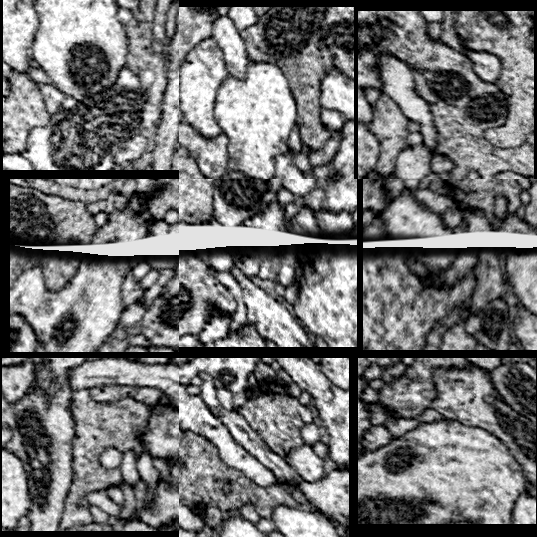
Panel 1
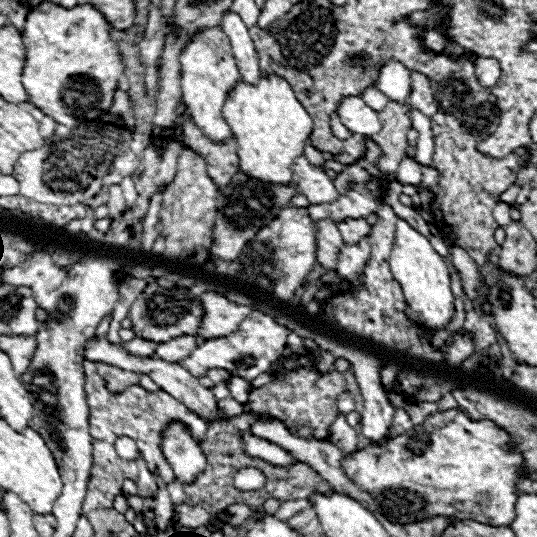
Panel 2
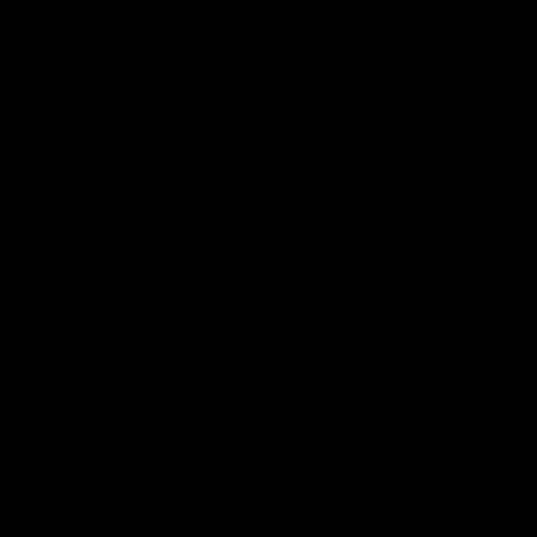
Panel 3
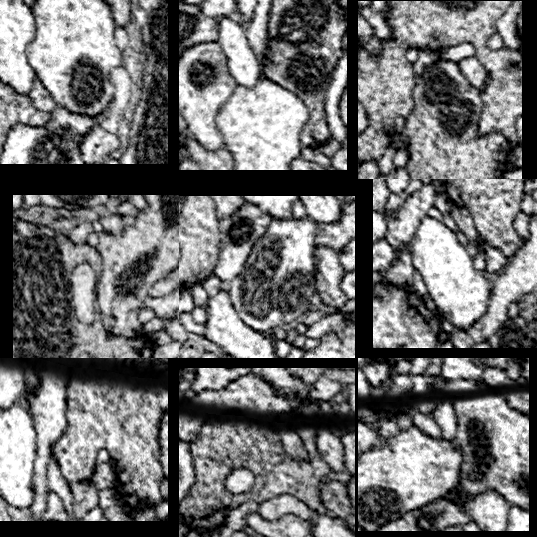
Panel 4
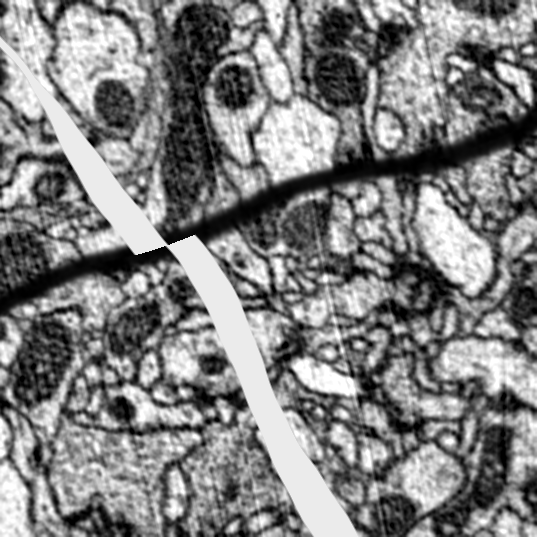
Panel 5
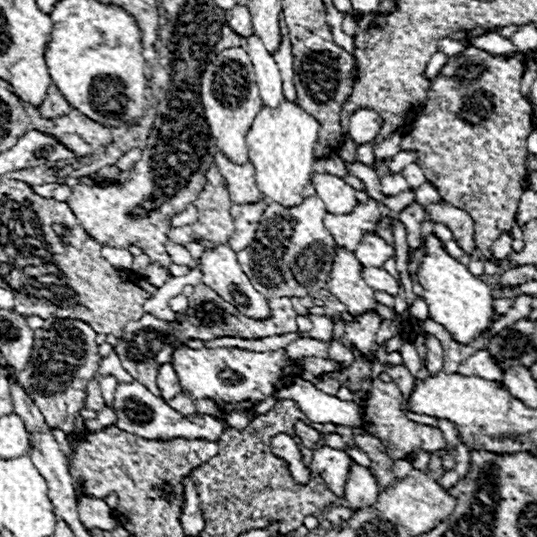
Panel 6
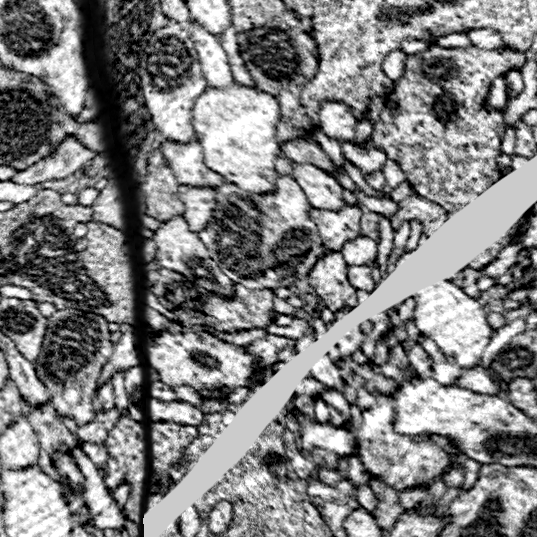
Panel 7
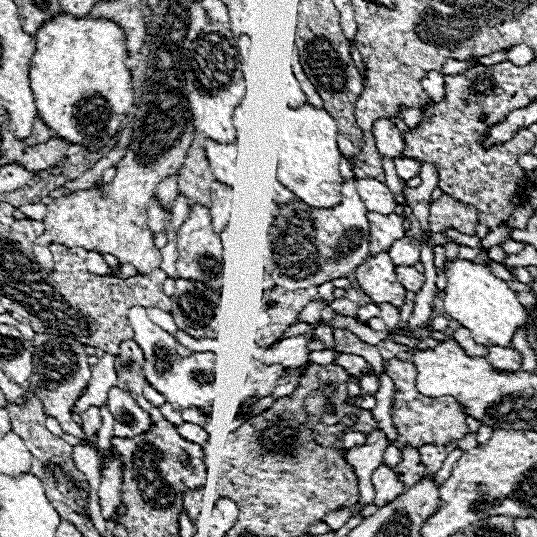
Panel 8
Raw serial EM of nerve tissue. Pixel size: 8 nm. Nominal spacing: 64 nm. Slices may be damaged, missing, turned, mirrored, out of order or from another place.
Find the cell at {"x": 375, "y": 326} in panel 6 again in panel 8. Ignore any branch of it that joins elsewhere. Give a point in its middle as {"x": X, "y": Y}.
{"x": 388, "y": 314}

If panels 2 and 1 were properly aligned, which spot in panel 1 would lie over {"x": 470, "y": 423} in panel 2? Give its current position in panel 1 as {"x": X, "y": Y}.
{"x": 460, "y": 433}

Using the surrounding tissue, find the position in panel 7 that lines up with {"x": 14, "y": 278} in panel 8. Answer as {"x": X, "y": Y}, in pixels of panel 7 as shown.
{"x": 45, "y": 260}

